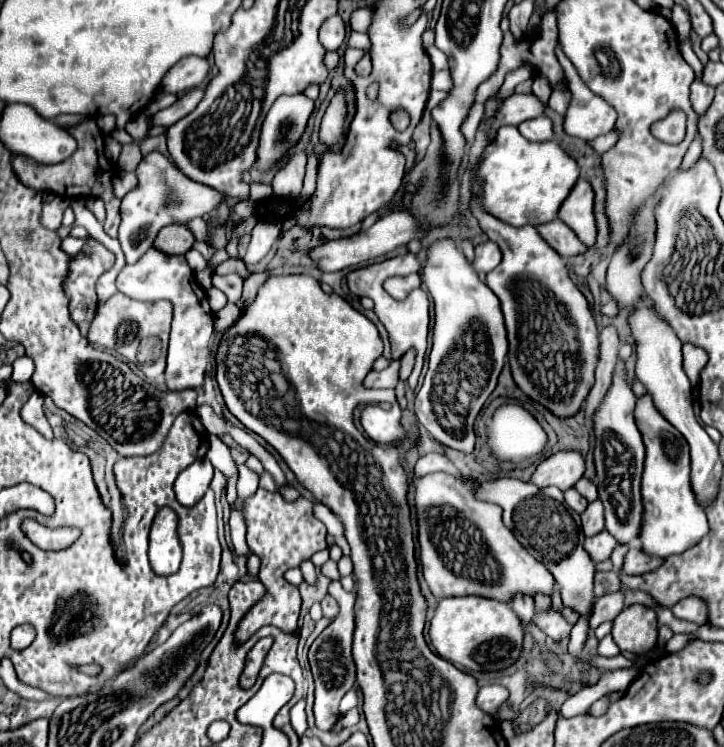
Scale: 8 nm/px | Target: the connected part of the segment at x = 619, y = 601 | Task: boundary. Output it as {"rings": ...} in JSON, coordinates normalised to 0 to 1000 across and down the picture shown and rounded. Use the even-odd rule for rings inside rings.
{"rings":[[[856,791],[829,799],[820,810],[820,823],[815,829],[815,839],[823,842],[834,831],[848,831],[848,826],[859,818],[859,813],[862,813],[862,797]]]}

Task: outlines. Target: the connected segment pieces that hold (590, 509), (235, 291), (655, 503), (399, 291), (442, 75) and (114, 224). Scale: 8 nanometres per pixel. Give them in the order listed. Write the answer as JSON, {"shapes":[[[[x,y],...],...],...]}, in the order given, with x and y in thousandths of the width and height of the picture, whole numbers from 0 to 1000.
{"shapes":[[[[818,671],[812,673],[809,684],[804,687],[804,708],[809,719],[826,716],[829,711],[834,711],[834,679],[831,671]]],[[[318,365],[318,368],[293,368],[293,382],[298,387],[304,387],[312,398],[315,398],[315,406],[326,406],[334,395],[334,371],[329,365]]],[[[890,526],[878,537],[876,564],[887,580],[892,596],[892,620],[887,639],[887,671],[890,671],[890,700],[887,700],[887,735],[906,746],[923,746],[945,740],[961,730],[978,714],[978,697],[972,681],[964,676],[953,655],[953,609],[948,588],[931,574],[914,553],[906,548],[898,526]]],[[[569,365],[569,368],[561,368],[561,371],[541,371],[530,379],[530,387],[544,398],[544,400],[558,400],[569,387],[580,384],[580,368],[577,365]]],[[[599,95],[599,100],[597,100],[597,119],[622,122],[622,116],[624,116],[622,98],[619,95]]],[[[127,157],[116,159],[113,165],[108,165],[102,170],[91,170],[91,175],[97,181],[102,181],[105,191],[108,191],[105,202],[91,216],[86,216],[80,221],[58,221],[58,218],[36,213],[33,207],[22,207],[17,213],[17,226],[25,234],[30,248],[58,256],[58,258],[75,258],[75,261],[94,264],[94,266],[138,264],[146,274],[144,309],[152,317],[160,317],[163,301],[166,301],[166,266],[157,261],[157,253],[155,253],[155,237],[160,234],[160,224],[155,224],[152,216],[144,210],[144,181],[138,178],[138,173]]]]}

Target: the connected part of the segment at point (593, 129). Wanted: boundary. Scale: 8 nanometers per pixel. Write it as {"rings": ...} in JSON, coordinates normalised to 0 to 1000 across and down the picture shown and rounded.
{"rings":[[[768,66],[771,82],[785,103],[785,116],[790,124],[787,141],[779,154],[779,178],[807,189],[818,189],[826,181],[843,178],[851,165],[851,149],[831,133],[823,130],[798,103],[787,79],[779,76],[776,66]]]}

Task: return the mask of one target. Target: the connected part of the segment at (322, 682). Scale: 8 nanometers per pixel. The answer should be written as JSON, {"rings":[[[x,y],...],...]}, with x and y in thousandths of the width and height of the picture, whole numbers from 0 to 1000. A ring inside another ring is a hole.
{"rings":[[[459,778],[453,786],[453,794],[467,805],[470,810],[470,821],[467,826],[436,853],[436,858],[431,861],[428,871],[425,871],[425,882],[428,882],[428,893],[431,893],[431,904],[434,904],[434,968],[442,979],[456,979],[464,965],[470,963],[467,957],[467,944],[470,936],[478,930],[478,925],[483,925],[492,917],[492,890],[486,882],[486,847],[489,847],[489,805],[492,797],[489,791],[481,794],[472,788],[470,778]]]}

